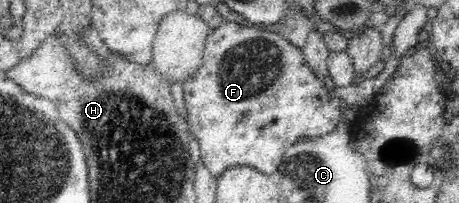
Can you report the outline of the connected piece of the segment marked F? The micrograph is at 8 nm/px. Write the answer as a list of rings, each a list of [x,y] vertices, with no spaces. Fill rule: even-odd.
[[[223,21],[208,33],[202,65],[182,85],[190,133],[199,143],[200,159],[215,178],[231,165],[246,165],[271,175],[278,170],[285,151],[291,145],[333,131],[343,117],[345,102],[333,97],[327,85],[308,68],[303,50],[291,44],[282,33],[273,31],[257,25]]]

